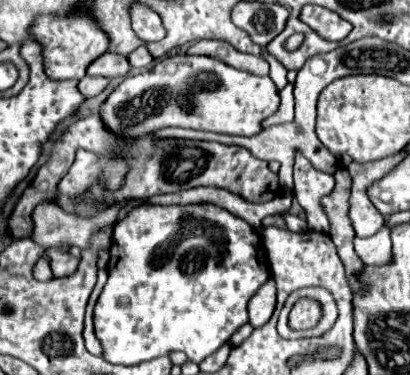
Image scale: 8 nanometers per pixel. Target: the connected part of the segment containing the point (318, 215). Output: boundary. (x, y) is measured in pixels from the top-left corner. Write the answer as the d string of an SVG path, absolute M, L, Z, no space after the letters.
M301 153L295 161L295 197L307 213L307 223L311 231L329 233L329 220L323 211L321 199L333 191L335 179L329 173L317 171Z

